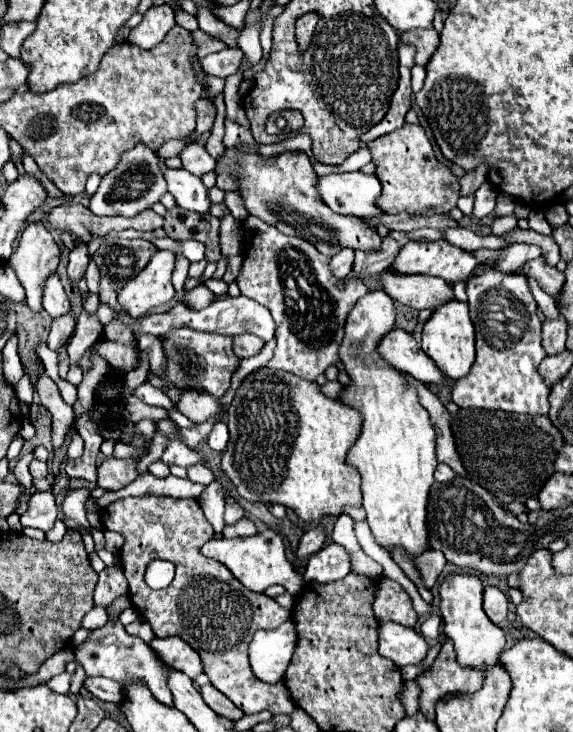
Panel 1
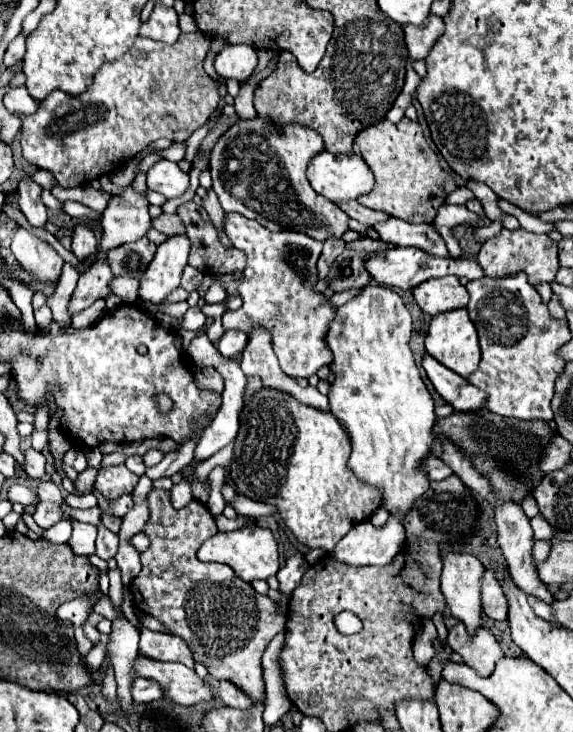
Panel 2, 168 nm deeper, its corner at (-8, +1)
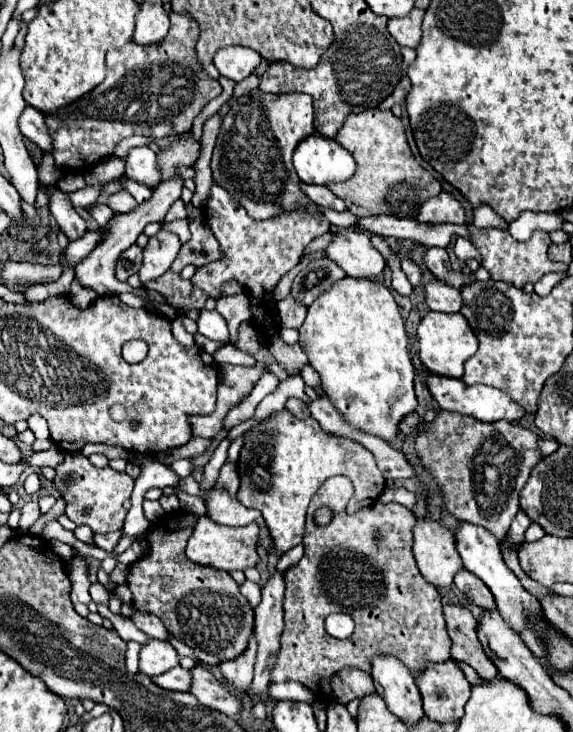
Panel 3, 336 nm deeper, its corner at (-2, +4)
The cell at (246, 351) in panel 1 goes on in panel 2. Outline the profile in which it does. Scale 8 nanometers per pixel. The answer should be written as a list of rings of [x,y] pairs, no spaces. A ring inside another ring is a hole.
[[[233,329],[233,331],[223,331],[217,349],[219,349],[219,353],[221,353],[223,357],[231,357],[231,355],[243,353],[243,349],[245,349],[245,345],[247,345],[247,339],[249,339],[249,337],[247,337],[243,331],[235,331],[235,329]]]

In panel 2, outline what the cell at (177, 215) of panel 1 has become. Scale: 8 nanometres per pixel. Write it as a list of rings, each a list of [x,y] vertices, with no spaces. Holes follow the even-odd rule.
[[[185,203],[177,209],[177,215],[187,227],[187,237],[191,239],[189,265],[203,271],[205,275],[235,273],[245,269],[245,259],[237,259],[237,249],[223,247],[215,227],[211,227],[207,211],[199,203]]]

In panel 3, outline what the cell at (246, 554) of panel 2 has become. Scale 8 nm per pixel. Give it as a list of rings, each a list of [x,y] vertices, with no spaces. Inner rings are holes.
[[[201,516],[199,522],[195,524],[195,528],[193,528],[193,534],[189,538],[185,554],[191,562],[213,566],[213,568],[219,568],[219,570],[227,570],[227,572],[245,570],[245,568],[257,566],[257,562],[259,562],[257,540],[259,540],[259,526],[255,522],[249,524],[249,526],[233,528],[233,526],[217,524],[209,516]]]

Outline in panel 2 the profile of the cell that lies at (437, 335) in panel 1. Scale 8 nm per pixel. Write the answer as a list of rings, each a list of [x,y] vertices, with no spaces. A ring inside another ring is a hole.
[[[455,309],[455,311],[445,311],[445,313],[435,315],[431,319],[431,325],[425,337],[425,349],[433,359],[437,359],[441,365],[455,371],[457,375],[461,377],[471,375],[479,367],[481,351],[479,351],[479,341],[477,341],[477,329],[469,319],[467,309]]]

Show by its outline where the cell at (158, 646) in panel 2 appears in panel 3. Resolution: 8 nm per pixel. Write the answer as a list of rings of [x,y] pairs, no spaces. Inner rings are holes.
[[[147,638],[147,642],[141,644],[141,656],[139,656],[141,674],[157,676],[175,666],[179,666],[179,654],[169,642],[157,640],[157,638]]]

